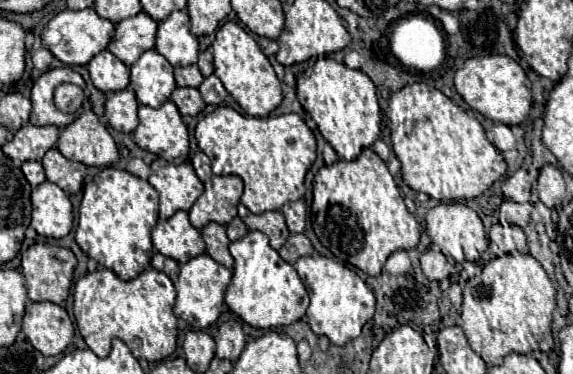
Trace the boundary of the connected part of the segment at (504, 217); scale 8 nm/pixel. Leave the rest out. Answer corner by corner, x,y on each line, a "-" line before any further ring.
504,199
499,208
499,222
504,225
520,225
526,227
530,221
530,205
528,203
516,203

